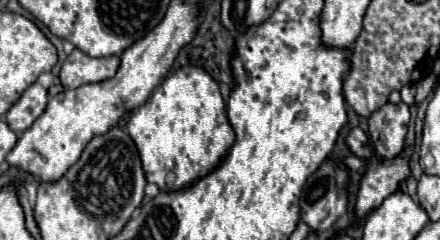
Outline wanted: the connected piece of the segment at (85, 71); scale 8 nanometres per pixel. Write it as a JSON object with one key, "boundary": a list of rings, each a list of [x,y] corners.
{"boundary":[[[75,49],[61,67],[61,83],[65,89],[75,89],[85,83],[99,83],[111,79],[119,69],[119,57],[99,57],[93,59],[83,51]]]}

